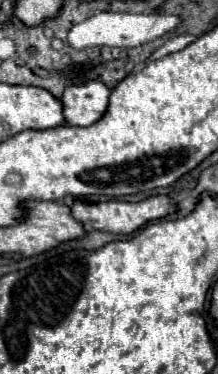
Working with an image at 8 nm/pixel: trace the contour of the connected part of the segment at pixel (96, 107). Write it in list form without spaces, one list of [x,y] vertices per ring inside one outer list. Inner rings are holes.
[[[86,81],[84,85],[72,85],[64,91],[64,117],[68,125],[92,125],[108,107],[110,89],[102,81]]]

